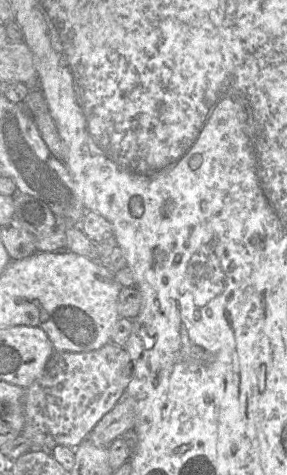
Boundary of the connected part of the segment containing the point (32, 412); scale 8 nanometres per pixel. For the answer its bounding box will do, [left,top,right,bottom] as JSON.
[20,342,132,453]

